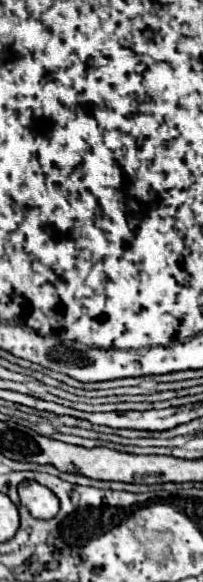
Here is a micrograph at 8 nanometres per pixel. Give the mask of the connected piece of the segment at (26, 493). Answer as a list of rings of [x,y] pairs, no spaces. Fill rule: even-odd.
[[[23,481],[19,485],[19,499],[35,519],[53,519],[59,513],[57,495],[37,481]]]

